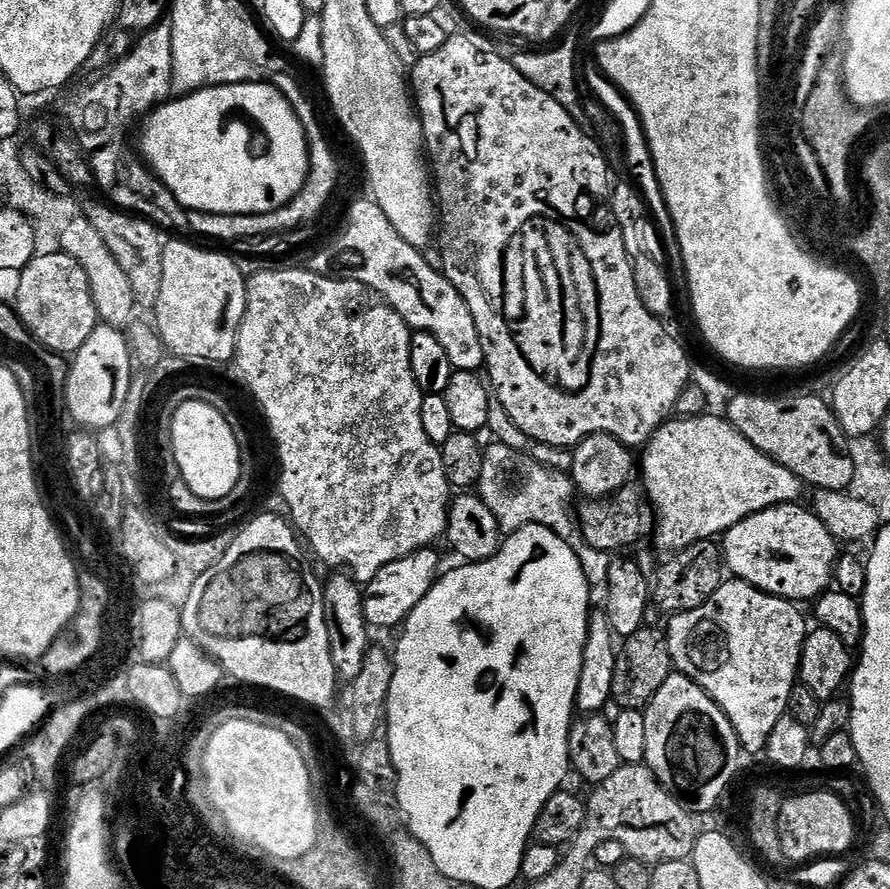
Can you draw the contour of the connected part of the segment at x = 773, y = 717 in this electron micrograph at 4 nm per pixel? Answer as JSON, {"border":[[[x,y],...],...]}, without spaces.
{"border":[[[728,578],[706,603],[689,612],[675,613],[666,625],[675,671],[691,678],[724,711],[745,753],[765,751],[770,730],[786,715],[791,690],[798,684],[800,654],[810,624],[796,608],[799,607],[791,600],[758,590],[745,580]]]}

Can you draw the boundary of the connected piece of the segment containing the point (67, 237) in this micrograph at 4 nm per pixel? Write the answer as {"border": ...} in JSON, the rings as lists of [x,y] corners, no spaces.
{"border":[[[77,215],[76,219],[70,222],[70,226],[62,230],[58,248],[59,251],[78,261],[82,270],[86,270],[97,317],[111,328],[123,329],[131,324],[134,320],[132,312],[137,311],[137,306],[130,280],[123,273],[122,266],[118,266],[118,258],[110,254],[110,246],[106,246],[102,234],[98,234],[98,230],[94,230],[94,226],[88,221],[87,215]]]}

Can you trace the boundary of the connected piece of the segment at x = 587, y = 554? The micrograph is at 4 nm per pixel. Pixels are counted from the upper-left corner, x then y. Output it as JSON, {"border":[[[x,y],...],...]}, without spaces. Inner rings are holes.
{"border":[[[492,444],[484,448],[478,495],[486,502],[486,506],[490,506],[501,533],[517,532],[527,524],[541,524],[554,530],[554,534],[562,537],[570,546],[570,550],[578,554],[578,562],[589,585],[604,586],[614,556],[611,552],[594,550],[594,546],[585,542],[583,534],[580,533],[577,517],[574,515],[574,508],[568,505],[568,495],[573,495],[573,492],[572,481],[565,473],[563,476],[562,473],[555,472],[536,460],[523,460],[514,449],[507,448],[504,444]],[[512,476],[516,476],[516,484],[512,481]]]}

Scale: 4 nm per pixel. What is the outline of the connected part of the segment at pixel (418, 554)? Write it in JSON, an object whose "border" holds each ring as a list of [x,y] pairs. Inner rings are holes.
{"border":[[[429,546],[411,552],[409,556],[398,558],[382,566],[382,570],[378,570],[374,579],[363,585],[364,620],[368,625],[373,629],[382,628],[382,630],[392,630],[392,620],[397,620],[403,625],[414,610],[414,606],[418,606],[418,602],[426,598],[426,594],[441,575],[440,556],[436,550],[435,547]]]}

